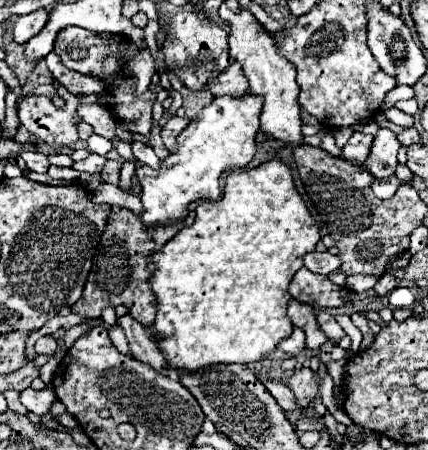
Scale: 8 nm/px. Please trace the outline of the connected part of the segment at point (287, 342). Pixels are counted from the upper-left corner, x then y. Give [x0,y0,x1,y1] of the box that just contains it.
[279,328,305,356]

